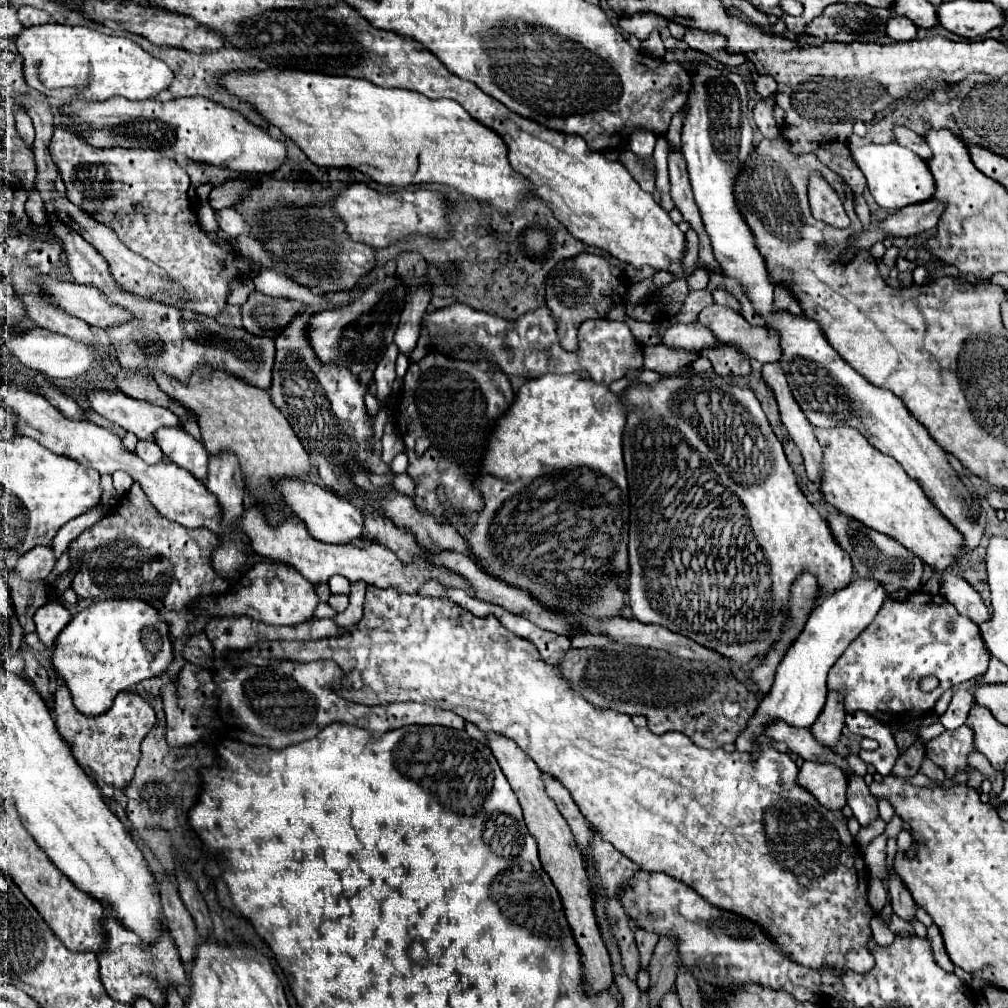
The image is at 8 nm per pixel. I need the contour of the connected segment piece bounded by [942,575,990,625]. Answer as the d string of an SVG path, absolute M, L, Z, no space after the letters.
M944 575L942 579L944 579L944 589L942 589L944 597L962 615L966 615L976 625L982 625L982 623L990 621L990 613L988 613L988 607L984 605L984 601L982 601L982 597L962 577Z

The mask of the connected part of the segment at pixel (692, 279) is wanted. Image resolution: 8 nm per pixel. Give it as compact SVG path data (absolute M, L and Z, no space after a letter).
M696 267L696 271L688 277L688 287L690 291L704 289L708 285L708 271L704 267Z

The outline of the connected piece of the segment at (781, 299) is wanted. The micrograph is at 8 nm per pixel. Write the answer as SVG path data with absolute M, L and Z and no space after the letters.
M776 285L776 289L774 289L774 309L786 309L790 313L804 315L800 301L794 297L794 293L786 285Z

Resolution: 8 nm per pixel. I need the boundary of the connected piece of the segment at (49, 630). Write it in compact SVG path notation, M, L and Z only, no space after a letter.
M48 601L34 613L36 633L46 647L54 647L58 633L70 621L70 611L60 605L60 601Z

